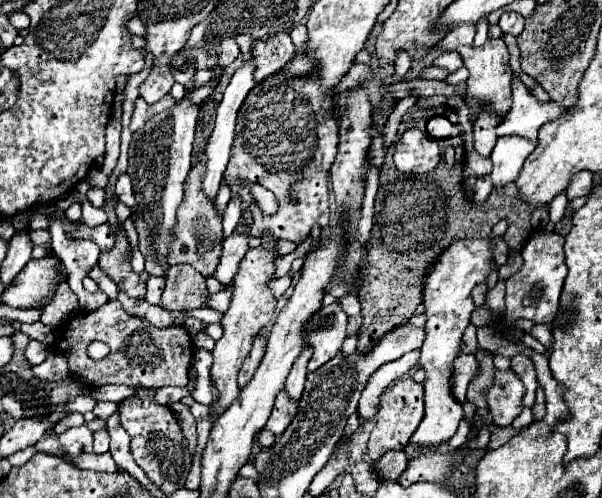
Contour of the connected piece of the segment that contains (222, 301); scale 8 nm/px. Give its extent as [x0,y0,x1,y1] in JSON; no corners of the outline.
[207,285,233,313]

